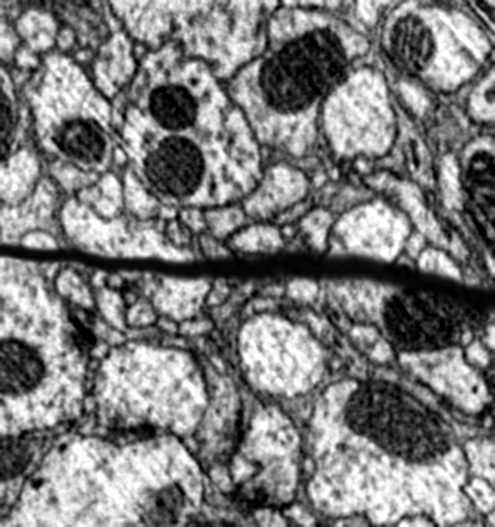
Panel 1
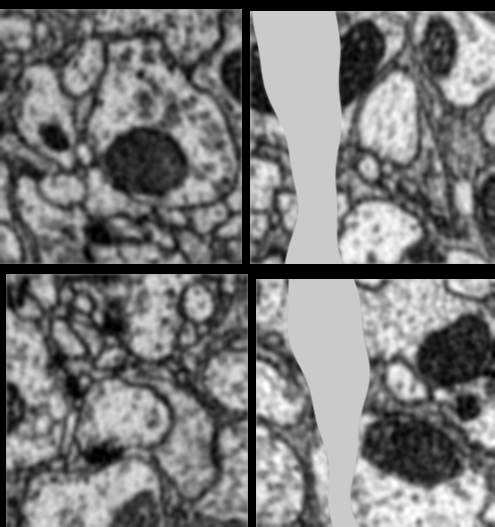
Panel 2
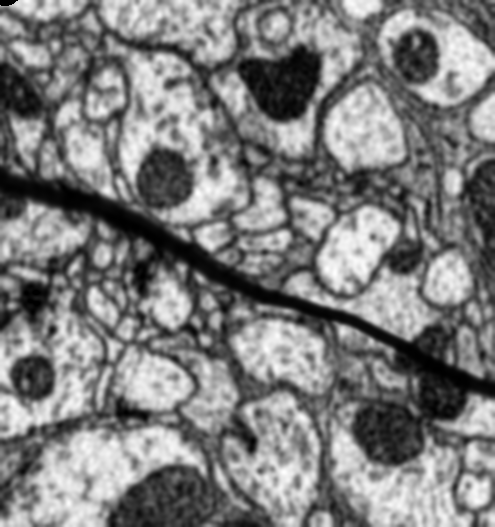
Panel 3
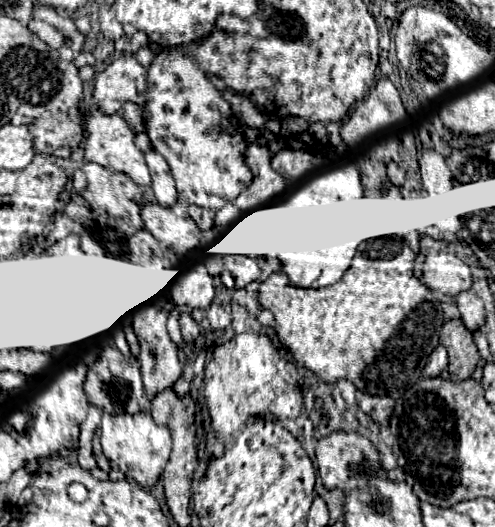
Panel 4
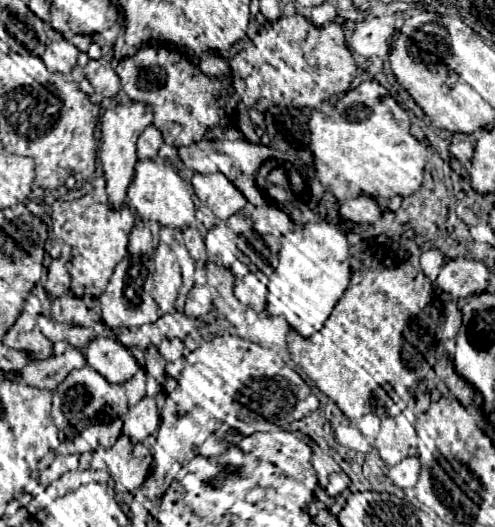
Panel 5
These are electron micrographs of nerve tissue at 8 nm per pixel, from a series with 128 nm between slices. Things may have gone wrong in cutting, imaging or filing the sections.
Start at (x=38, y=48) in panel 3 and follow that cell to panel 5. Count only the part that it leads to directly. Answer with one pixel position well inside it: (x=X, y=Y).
(x=60, y=57)

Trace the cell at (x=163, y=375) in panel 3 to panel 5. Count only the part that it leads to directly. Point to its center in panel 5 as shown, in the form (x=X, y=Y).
(x=127, y=465)

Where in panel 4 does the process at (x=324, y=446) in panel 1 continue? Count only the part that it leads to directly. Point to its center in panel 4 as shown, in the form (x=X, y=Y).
(x=384, y=517)

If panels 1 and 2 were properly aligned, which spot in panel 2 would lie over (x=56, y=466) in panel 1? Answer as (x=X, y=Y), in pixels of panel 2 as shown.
(x=38, y=508)

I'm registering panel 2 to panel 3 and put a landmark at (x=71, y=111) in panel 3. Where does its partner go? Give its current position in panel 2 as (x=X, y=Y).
(x=46, y=93)

